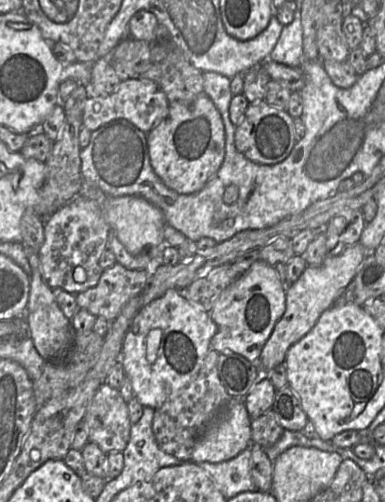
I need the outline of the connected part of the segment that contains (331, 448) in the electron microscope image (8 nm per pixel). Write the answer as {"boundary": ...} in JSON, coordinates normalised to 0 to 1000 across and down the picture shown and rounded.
{"boundary":[[[738,857],[738,863],[732,865],[730,873],[709,888],[688,894],[688,900],[701,918],[712,924],[727,904],[764,888],[823,892],[844,900],[875,900],[888,908],[891,914],[912,914],[927,926],[932,922],[922,914],[917,914],[917,910],[925,908],[917,902],[914,894],[875,892],[860,882],[860,878],[839,878],[826,871],[803,875],[792,867],[787,867],[782,859],[764,861]]]}

